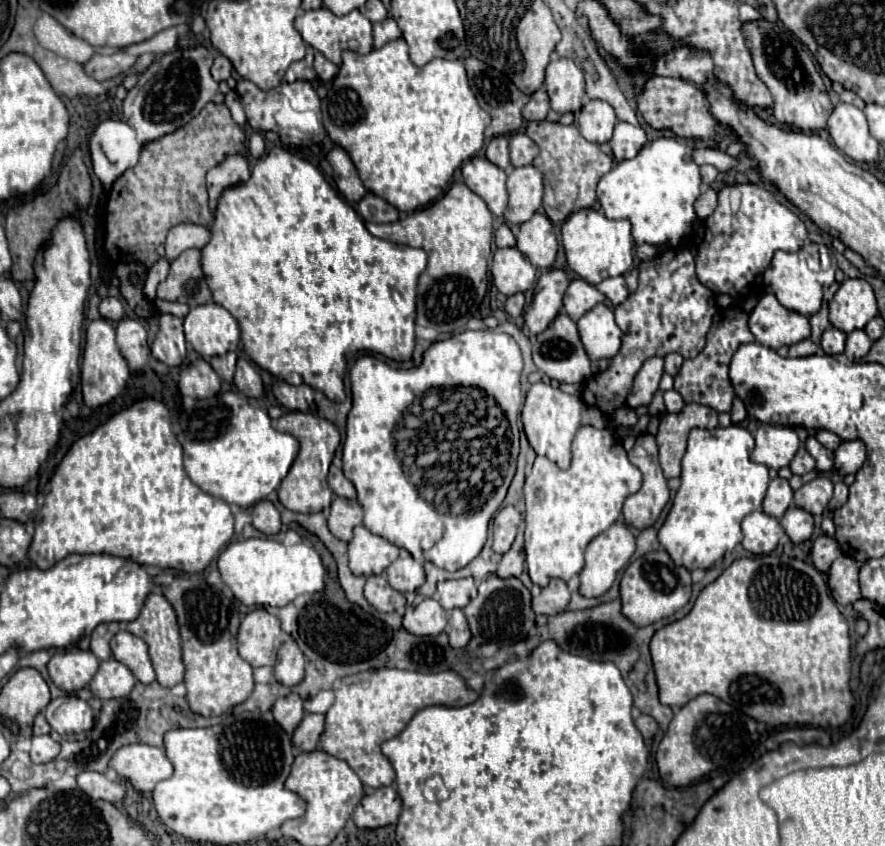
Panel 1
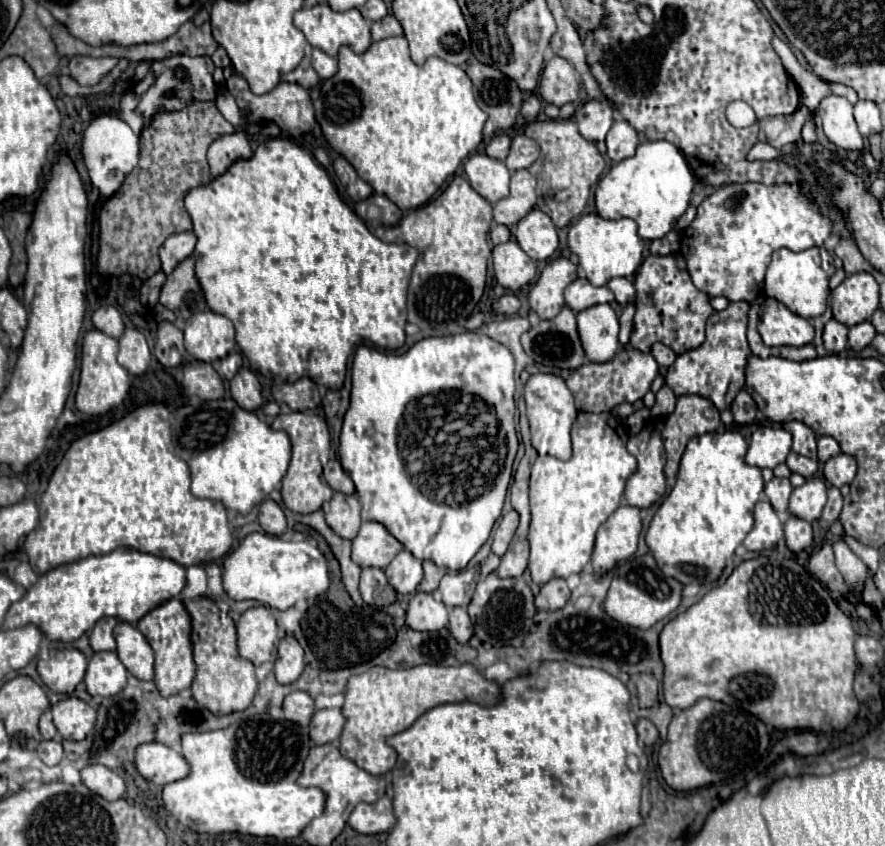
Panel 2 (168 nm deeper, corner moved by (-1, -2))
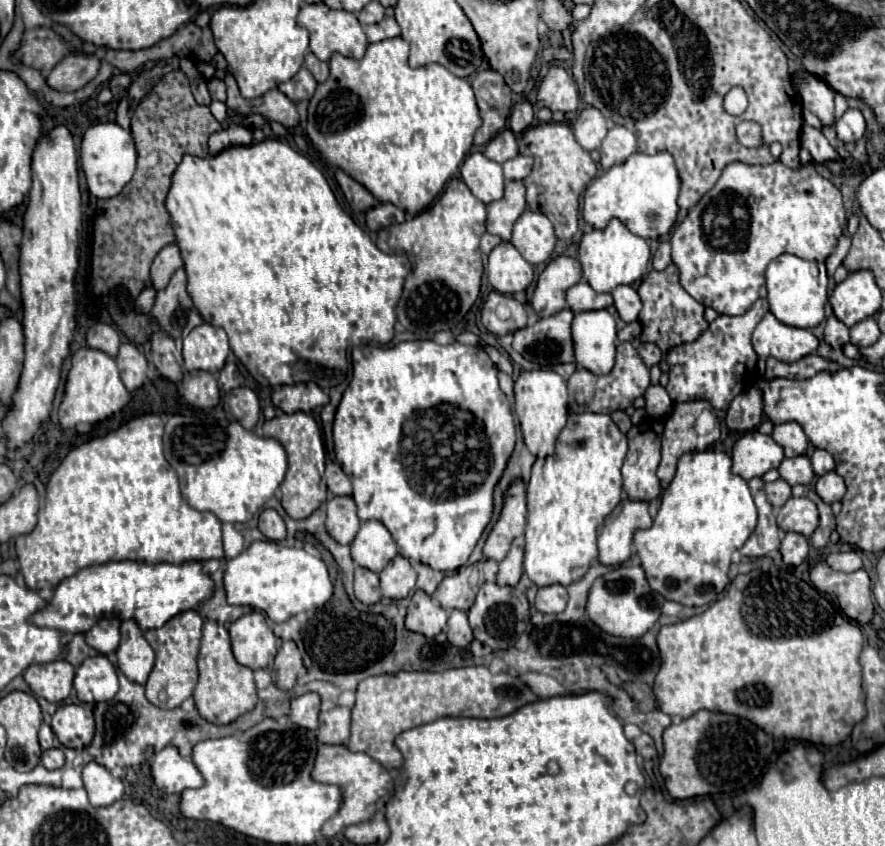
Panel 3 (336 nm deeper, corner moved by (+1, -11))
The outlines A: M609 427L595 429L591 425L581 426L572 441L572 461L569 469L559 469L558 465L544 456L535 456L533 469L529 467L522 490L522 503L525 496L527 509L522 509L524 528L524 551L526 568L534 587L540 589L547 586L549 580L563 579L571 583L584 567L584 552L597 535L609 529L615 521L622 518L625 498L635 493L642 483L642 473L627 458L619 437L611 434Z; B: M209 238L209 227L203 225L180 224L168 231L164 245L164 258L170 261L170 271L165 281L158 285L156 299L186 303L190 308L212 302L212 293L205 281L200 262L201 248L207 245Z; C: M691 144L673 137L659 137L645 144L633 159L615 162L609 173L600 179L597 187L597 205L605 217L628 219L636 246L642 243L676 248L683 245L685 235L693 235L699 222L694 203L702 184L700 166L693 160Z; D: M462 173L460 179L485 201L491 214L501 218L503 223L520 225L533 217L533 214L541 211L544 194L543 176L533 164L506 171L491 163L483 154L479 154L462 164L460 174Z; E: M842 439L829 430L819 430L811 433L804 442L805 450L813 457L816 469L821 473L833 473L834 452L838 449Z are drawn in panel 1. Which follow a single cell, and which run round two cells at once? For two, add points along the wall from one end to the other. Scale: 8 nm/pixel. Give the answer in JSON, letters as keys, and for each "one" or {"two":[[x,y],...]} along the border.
{"A":"one","B":{"two":[[200,250],[195,247],[187,248],[170,262]]},"C":"one","D":{"two":[[507,171],[505,179],[507,203],[501,217]]},"E":{"two":[[814,433],[813,435],[833,452]]}}

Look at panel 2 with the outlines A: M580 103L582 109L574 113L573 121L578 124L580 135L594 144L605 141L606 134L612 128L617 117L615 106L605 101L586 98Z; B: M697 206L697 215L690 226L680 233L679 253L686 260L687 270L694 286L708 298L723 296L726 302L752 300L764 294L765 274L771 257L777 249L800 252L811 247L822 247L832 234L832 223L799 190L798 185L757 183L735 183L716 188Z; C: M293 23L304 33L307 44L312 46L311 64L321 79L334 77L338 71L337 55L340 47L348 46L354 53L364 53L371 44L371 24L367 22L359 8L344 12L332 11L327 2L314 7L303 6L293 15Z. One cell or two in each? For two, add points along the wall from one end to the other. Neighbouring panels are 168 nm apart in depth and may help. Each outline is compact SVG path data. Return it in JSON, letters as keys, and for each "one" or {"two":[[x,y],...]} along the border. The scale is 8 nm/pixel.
{"A":"one","B":"one","C":{"two":[[313,48],[319,48],[336,58]]}}

